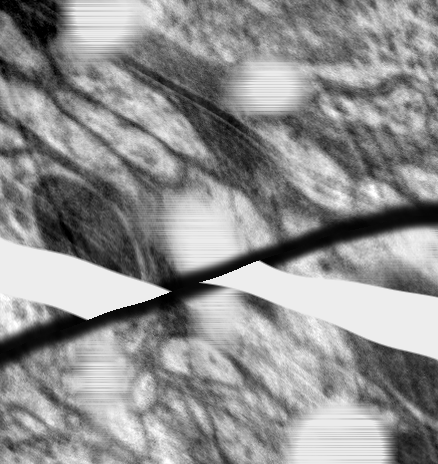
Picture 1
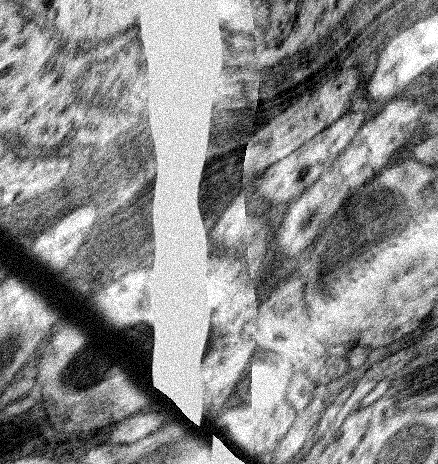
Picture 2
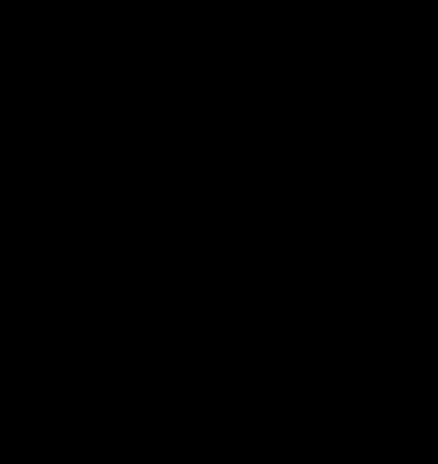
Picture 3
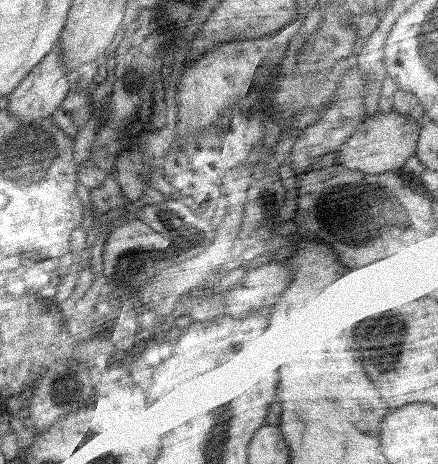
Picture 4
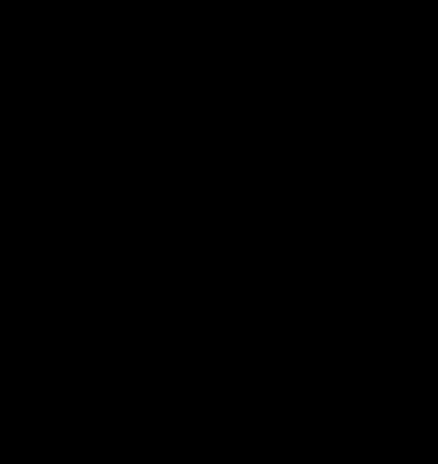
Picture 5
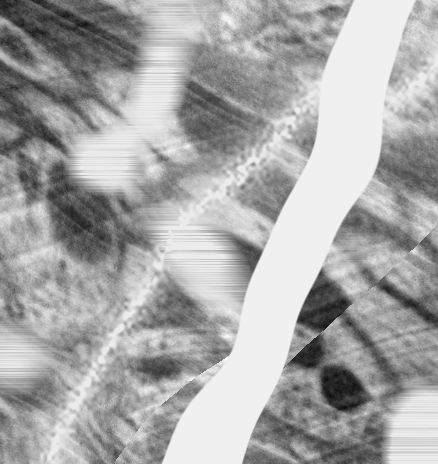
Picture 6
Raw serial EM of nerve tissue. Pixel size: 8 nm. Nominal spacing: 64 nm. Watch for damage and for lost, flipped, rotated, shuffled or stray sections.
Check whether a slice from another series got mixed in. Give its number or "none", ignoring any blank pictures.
4

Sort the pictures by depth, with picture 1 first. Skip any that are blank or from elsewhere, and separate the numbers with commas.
1, 2, 6

